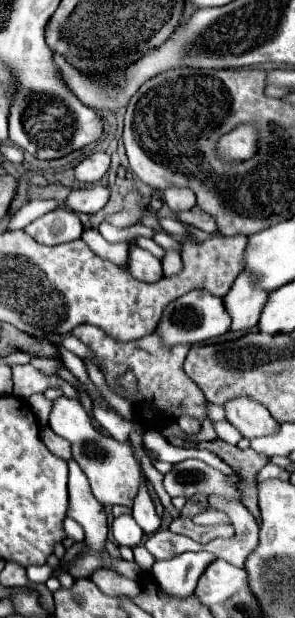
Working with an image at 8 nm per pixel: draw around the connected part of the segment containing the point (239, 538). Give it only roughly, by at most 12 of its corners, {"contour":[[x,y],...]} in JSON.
{"contour":[[209,498],[233,523],[233,538],[205,546],[243,568],[259,544],[259,524],[241,502]]}

